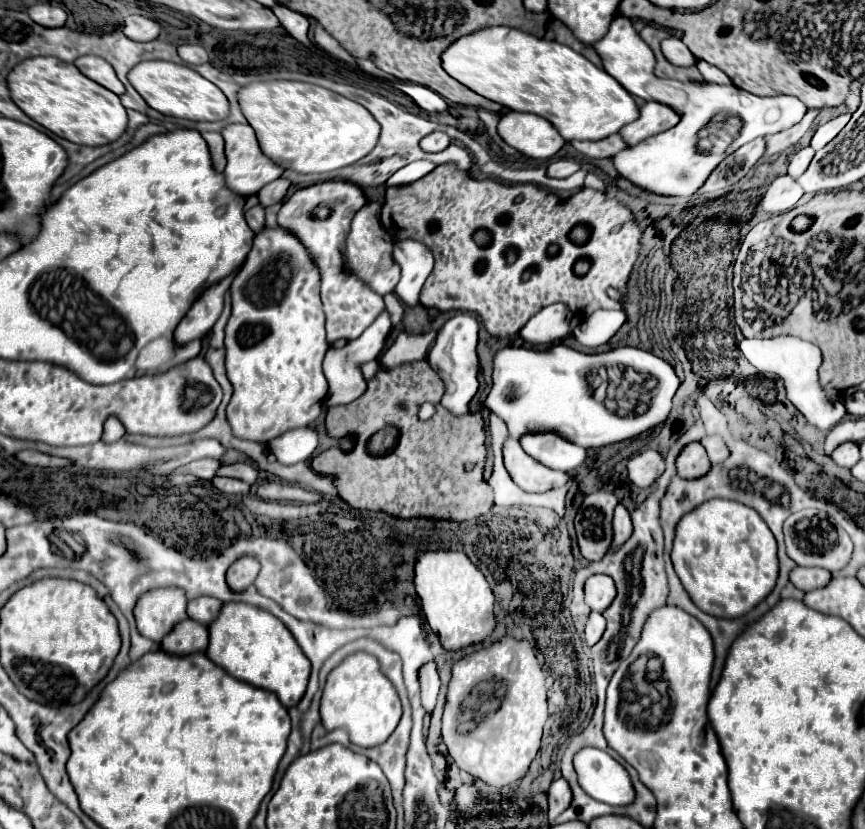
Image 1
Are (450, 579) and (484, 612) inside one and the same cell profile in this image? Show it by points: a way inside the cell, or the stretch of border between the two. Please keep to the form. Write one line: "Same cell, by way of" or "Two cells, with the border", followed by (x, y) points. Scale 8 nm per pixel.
Same cell, by way of (462, 602)

